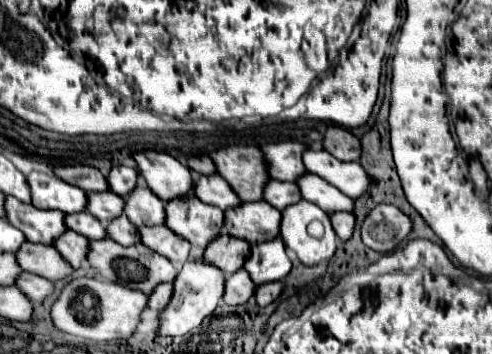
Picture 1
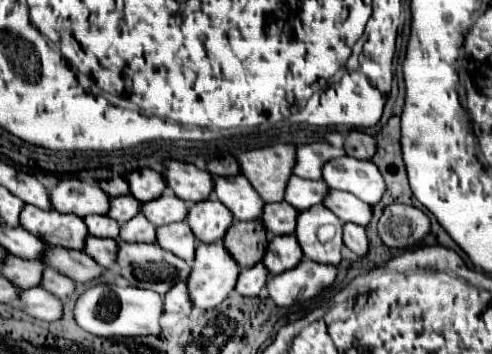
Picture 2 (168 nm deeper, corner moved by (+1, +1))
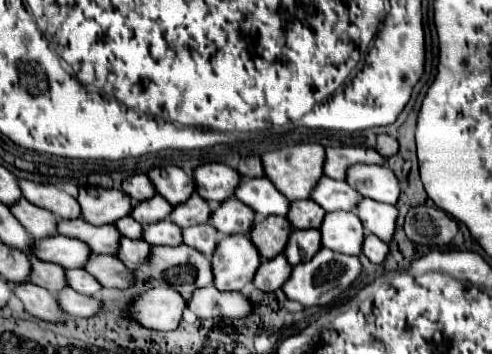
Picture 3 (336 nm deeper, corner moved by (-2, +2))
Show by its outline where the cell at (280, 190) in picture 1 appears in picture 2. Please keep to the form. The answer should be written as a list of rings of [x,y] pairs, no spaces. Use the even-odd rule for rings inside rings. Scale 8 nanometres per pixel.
[[[292,176],[284,192],[284,202],[292,204],[296,210],[308,210],[314,204],[320,204],[328,190],[328,184],[322,180],[306,180]]]

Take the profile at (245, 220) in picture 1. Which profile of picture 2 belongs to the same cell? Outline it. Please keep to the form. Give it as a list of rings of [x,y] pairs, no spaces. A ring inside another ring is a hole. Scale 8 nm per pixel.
[[[276,202],[276,204],[264,206],[258,222],[264,222],[264,228],[272,236],[292,234],[296,228],[296,216],[298,216],[296,208],[288,206],[286,202]]]

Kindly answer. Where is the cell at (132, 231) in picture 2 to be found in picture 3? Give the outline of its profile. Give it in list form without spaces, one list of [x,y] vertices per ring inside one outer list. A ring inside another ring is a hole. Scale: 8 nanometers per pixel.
[[[165,219],[153,225],[147,225],[143,231],[143,239],[149,241],[151,245],[181,245],[183,243],[183,233],[181,227],[177,227],[173,221]]]

